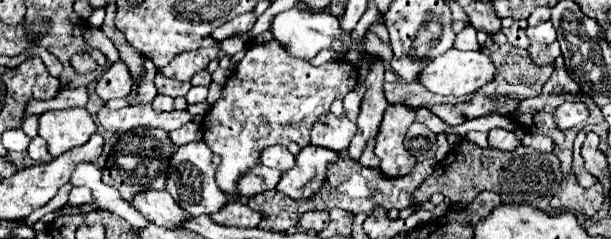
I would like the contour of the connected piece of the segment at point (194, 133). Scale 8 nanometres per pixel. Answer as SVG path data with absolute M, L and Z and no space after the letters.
M189 122L189 124L185 124L185 126L181 126L181 128L173 130L173 132L169 132L169 138L171 138L171 142L175 146L183 146L183 144L201 140L203 138L203 132L201 132L201 128L197 124Z

